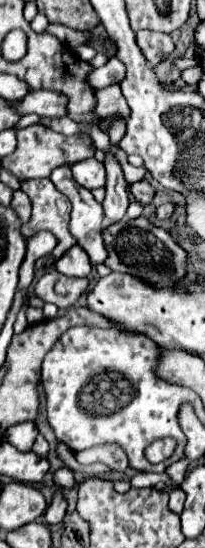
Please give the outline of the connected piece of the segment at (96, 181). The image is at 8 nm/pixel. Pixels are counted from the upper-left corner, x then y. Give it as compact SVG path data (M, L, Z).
M85 159L85 161L73 163L71 173L73 173L73 179L89 191L97 187L105 187L105 167L97 159Z

